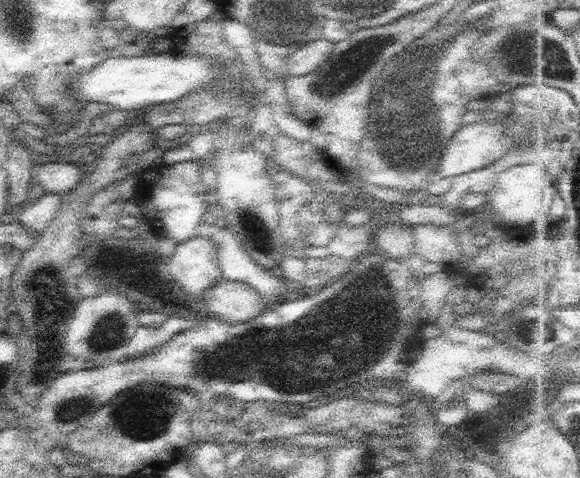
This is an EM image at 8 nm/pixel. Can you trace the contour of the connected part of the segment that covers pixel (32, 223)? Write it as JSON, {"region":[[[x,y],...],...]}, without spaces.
{"region":[[[45,193],[41,198],[28,202],[19,219],[27,230],[43,232],[55,218],[64,197],[57,193]]]}

